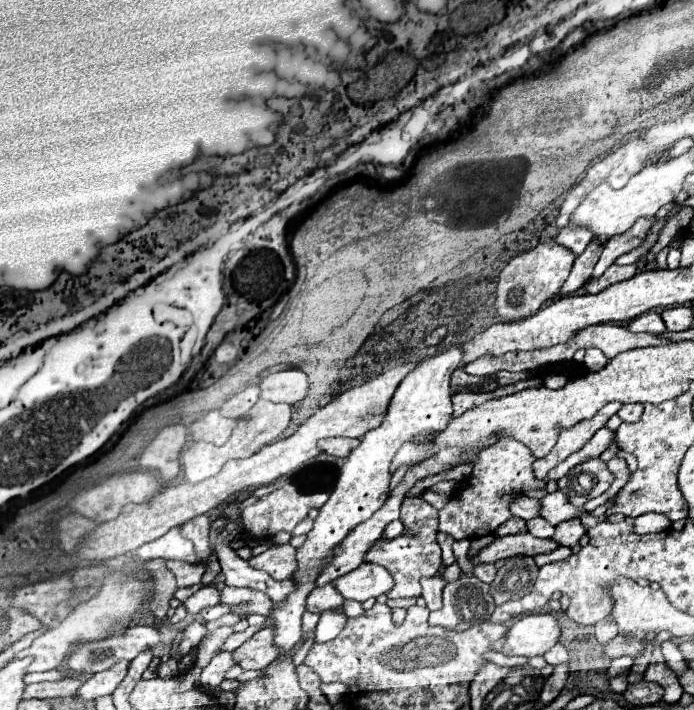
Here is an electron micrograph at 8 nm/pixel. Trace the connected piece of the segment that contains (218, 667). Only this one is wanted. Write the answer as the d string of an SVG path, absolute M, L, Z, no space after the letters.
M222 652L222 654L216 654L210 664L202 670L202 686L212 686L216 688L222 680L224 680L224 674L230 666L234 666L236 662L232 660L232 654L230 652Z

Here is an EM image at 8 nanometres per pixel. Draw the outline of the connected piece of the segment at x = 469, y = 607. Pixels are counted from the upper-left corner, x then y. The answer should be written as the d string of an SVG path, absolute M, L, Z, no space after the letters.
M460 576L446 584L444 606L438 612L430 612L430 624L462 632L474 622L488 620L492 612L494 600L490 596L490 586L474 576Z

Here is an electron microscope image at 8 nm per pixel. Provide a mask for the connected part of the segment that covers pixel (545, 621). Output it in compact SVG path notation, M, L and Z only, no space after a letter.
M530 614L516 620L508 630L504 654L542 656L560 638L560 624L552 614Z

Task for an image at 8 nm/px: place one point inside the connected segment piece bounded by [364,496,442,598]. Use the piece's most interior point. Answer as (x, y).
(413, 554)

